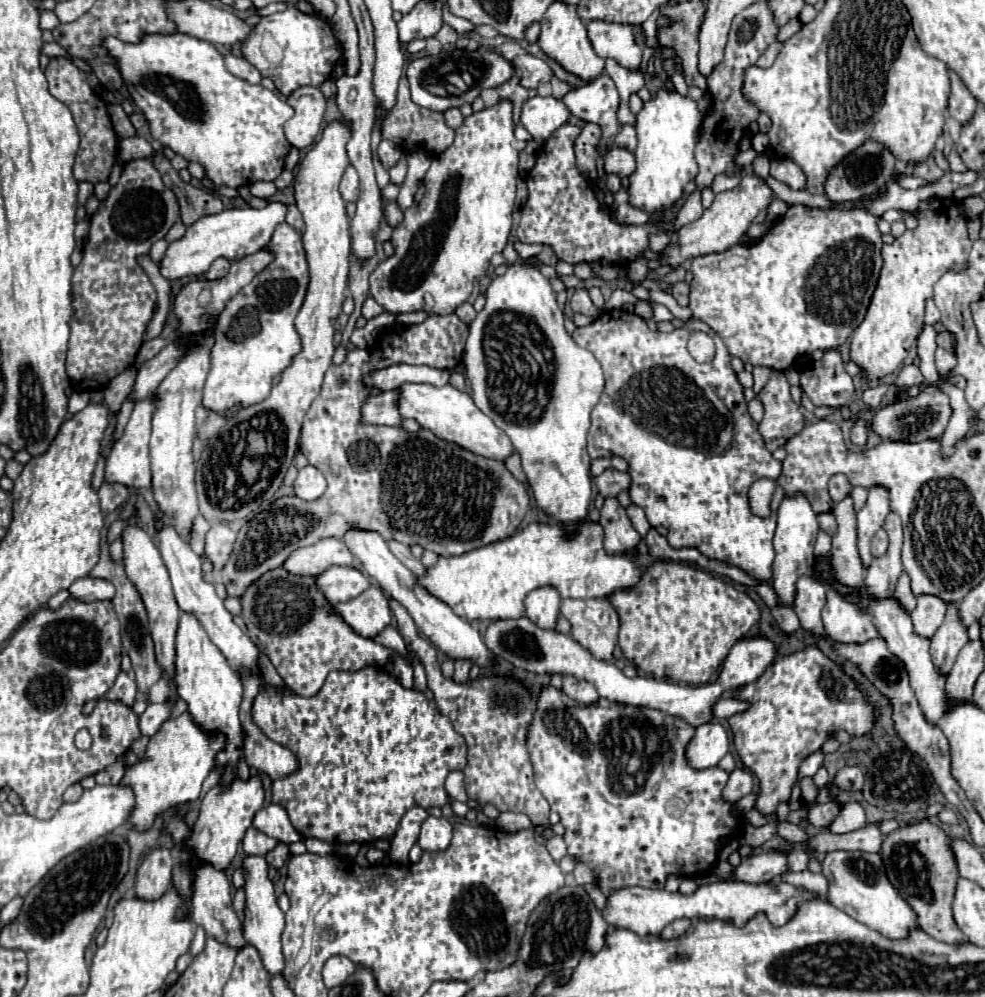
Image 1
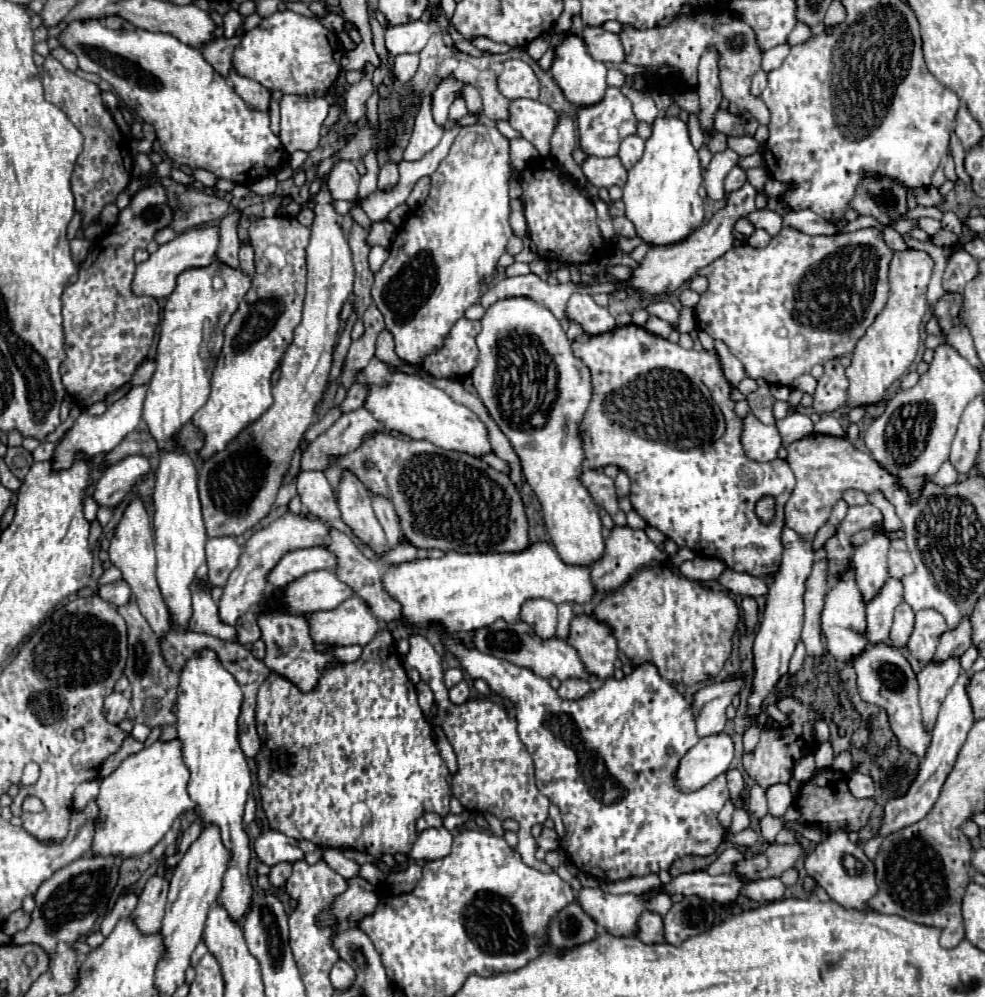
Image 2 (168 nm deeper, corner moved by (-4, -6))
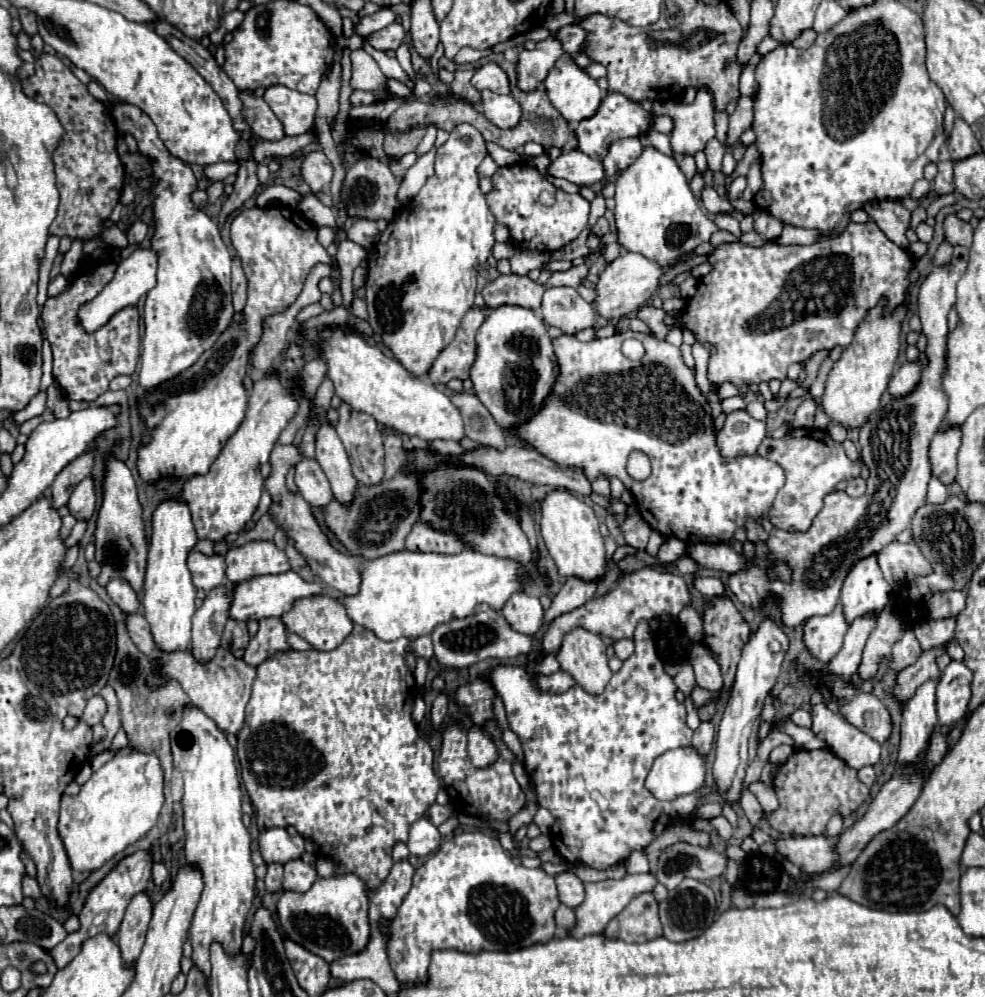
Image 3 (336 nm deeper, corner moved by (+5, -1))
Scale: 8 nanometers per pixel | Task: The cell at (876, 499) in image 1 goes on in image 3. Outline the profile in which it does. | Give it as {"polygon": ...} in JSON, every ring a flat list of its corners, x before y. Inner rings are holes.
{"polygon":[[876,555,858,561,842,585,840,603,848,625,864,615,878,615,882,609,892,605,892,589,884,581,878,567]]}

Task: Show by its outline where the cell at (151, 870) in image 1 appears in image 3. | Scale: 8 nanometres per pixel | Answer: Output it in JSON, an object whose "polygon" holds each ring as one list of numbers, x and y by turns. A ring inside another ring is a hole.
{"polygon":[[146,893,136,895,126,909,126,915,124,915,120,931,118,931,118,947,120,947,122,961,126,965,134,965,140,955,150,917,152,917,150,897]]}

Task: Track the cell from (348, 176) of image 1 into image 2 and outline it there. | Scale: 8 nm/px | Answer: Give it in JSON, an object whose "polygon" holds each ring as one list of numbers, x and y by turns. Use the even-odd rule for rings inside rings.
{"polygon":[[339,160,337,166,329,172,329,192,335,200,357,200,357,186,361,180,361,174,357,172,353,162]]}

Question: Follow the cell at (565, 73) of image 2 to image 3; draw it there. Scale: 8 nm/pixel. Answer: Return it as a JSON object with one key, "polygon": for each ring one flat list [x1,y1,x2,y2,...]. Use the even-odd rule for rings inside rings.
{"polygon":[[562,55,544,81,548,99,568,123,592,117,604,99,596,81,586,75,570,55]]}

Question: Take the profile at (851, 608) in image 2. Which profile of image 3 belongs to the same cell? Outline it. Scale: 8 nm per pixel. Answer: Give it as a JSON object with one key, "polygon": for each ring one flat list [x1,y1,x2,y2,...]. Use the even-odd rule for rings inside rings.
{"polygon":[[838,605,830,615,816,615,804,625,804,645,822,663,828,663,842,647,846,635,846,619,842,605]]}

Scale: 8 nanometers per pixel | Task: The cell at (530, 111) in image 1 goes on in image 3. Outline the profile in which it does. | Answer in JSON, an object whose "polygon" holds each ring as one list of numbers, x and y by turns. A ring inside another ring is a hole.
{"polygon":[[482,91,482,111,484,117,500,129,512,129,522,117,522,109,512,95,498,95,492,91]]}

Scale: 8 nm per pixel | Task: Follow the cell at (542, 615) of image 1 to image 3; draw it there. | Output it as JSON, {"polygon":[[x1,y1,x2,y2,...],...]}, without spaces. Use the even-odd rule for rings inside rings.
{"polygon":[[512,593,500,613,512,625,512,629,524,635,534,635,542,627,544,609,538,597,532,597,528,593]]}

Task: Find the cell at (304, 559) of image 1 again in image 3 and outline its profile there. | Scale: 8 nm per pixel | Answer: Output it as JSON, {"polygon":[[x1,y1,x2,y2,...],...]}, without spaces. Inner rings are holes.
{"polygon":[[250,541,242,547,230,547,226,553,226,579,232,583,258,575,276,575,290,571,286,553,270,541]]}

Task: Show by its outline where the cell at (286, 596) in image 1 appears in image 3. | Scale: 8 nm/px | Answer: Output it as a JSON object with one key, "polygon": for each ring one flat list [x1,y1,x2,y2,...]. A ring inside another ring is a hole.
{"polygon":[[268,617,264,621,260,621,260,629,258,633,250,639,250,645,244,651,244,661,252,667,258,667,264,659,272,657,278,651,288,649,286,643,286,627,280,619,276,617]]}

